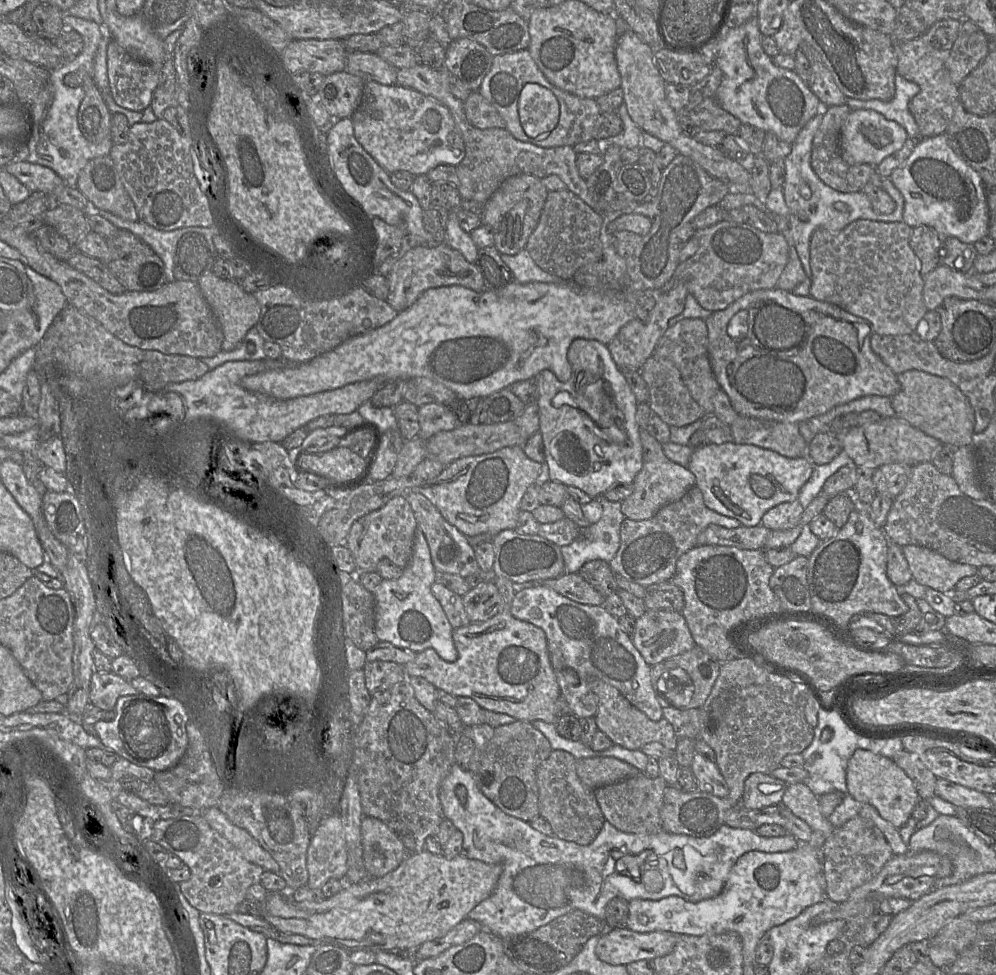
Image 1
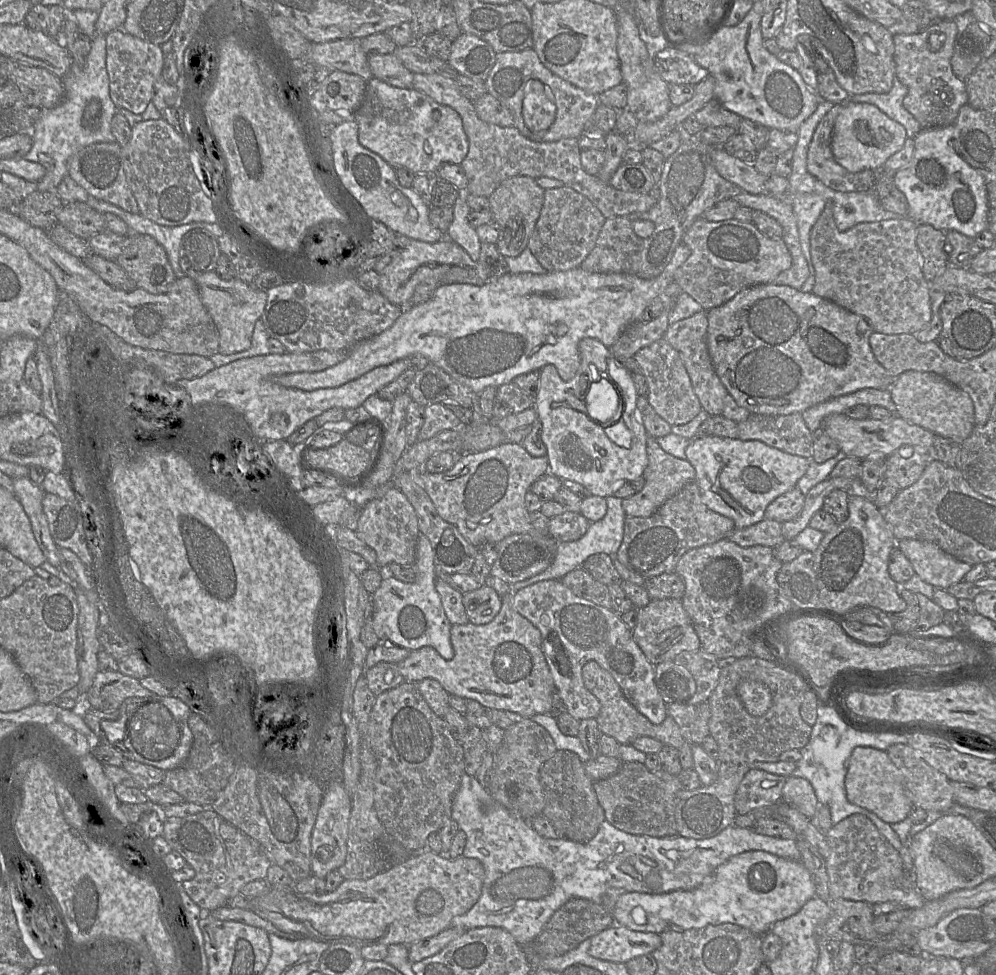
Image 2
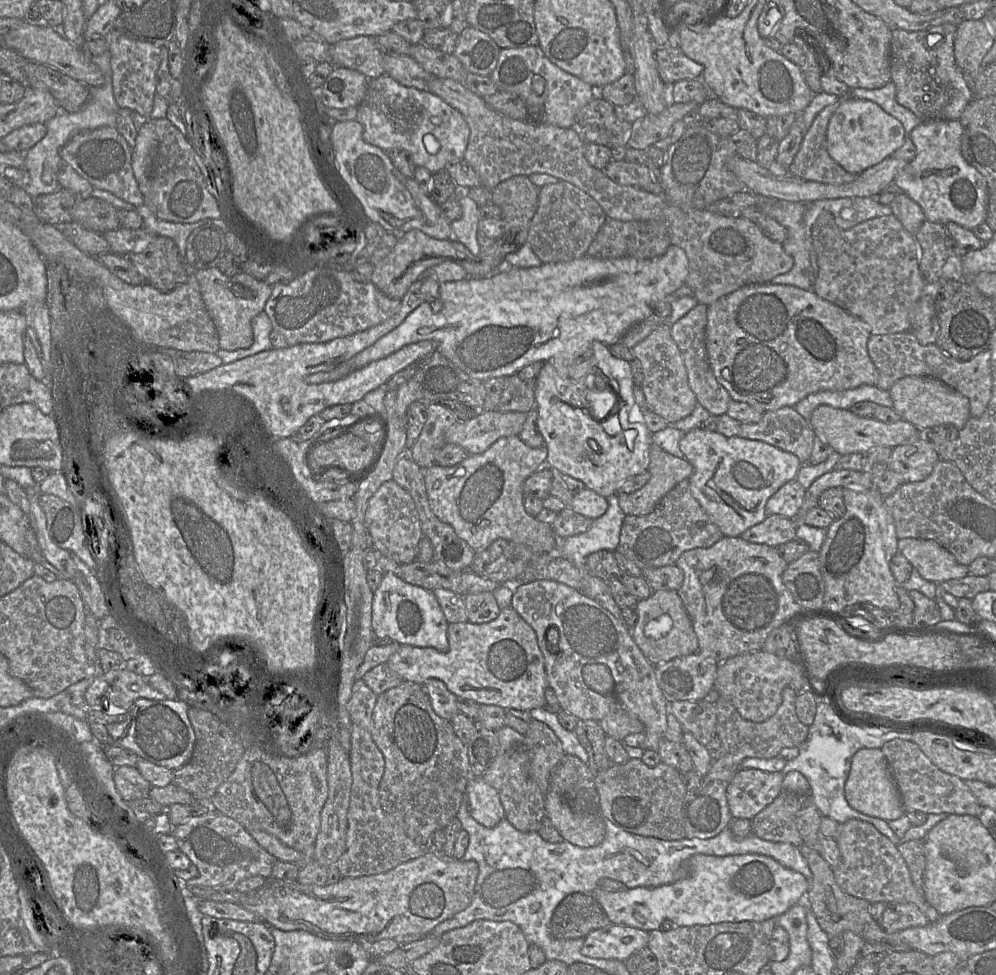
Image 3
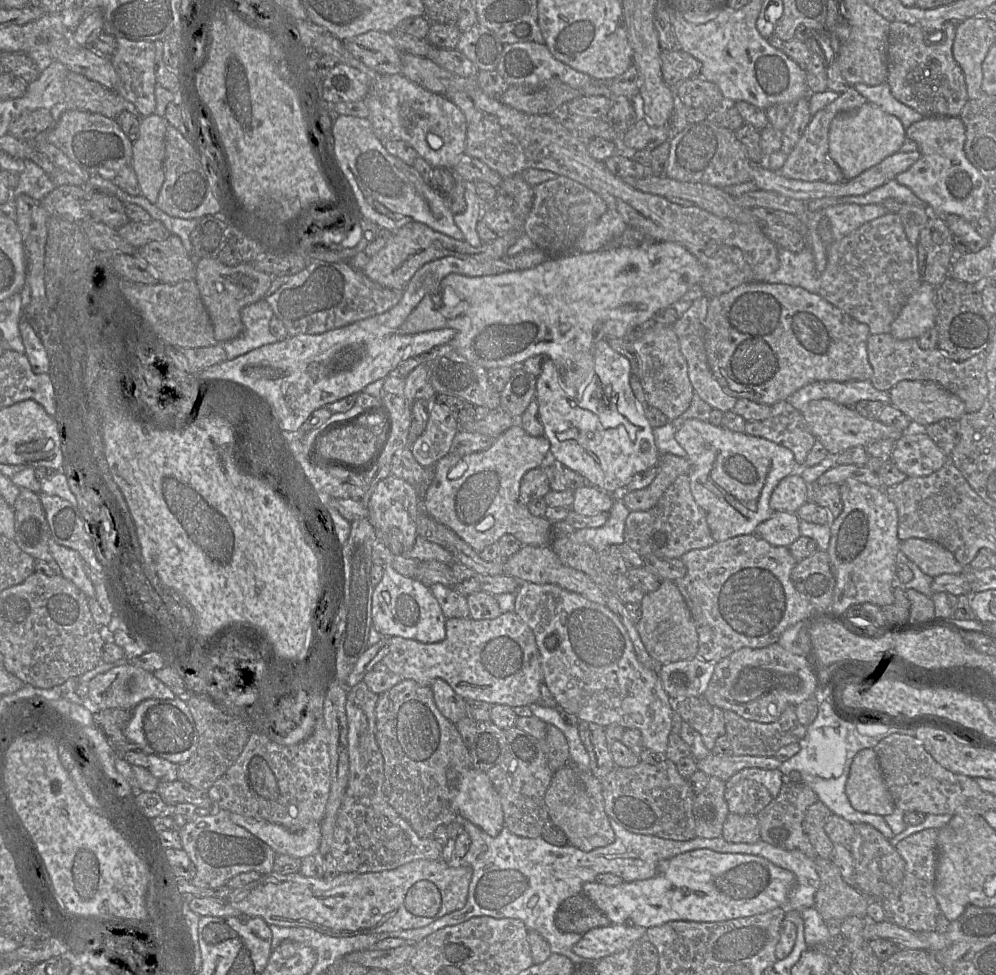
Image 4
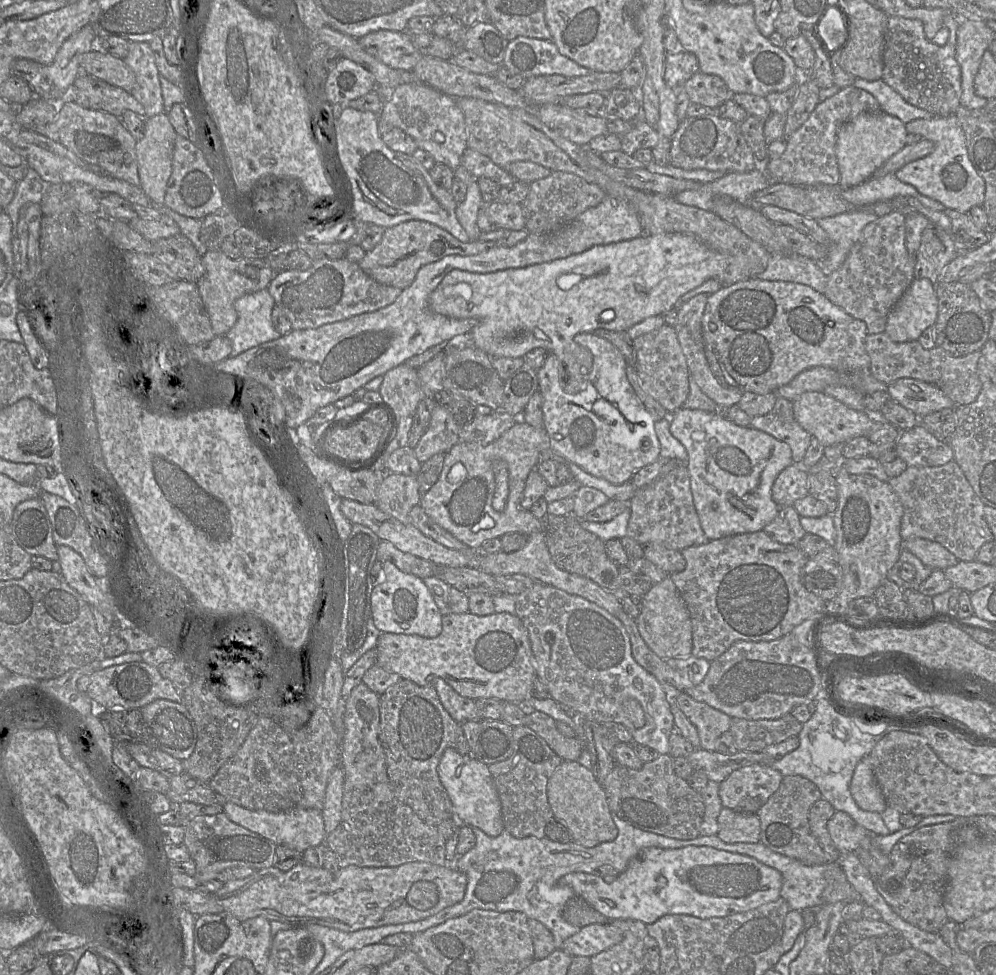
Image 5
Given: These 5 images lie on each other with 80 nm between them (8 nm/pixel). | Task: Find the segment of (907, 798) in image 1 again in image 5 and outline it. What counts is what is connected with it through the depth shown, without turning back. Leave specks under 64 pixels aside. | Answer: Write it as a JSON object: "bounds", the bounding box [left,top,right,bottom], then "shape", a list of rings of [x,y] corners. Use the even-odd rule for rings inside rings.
{"bounds":[850,757,888,813],"shape":[[[863,757],[854,770],[850,792],[856,804],[865,811],[882,813],[888,806],[872,769],[871,757]]]}

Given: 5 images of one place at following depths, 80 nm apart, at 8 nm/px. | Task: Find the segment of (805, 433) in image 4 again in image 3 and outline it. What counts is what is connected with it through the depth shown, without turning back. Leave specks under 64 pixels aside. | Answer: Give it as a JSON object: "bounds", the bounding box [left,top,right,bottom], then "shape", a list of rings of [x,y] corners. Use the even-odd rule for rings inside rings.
{"bounds":[739,406,815,464],"shape":[[[791,406],[765,412],[759,422],[743,423],[739,436],[766,442],[796,455],[802,464],[810,464],[815,432]]]}

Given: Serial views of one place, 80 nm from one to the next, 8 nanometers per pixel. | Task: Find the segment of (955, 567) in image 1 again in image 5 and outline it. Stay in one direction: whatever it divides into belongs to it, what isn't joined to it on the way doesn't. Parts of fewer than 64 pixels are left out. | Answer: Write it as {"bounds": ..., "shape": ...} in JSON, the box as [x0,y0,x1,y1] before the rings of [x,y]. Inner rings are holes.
{"bounds":[903,538,960,571],"shape":[[[924,538],[903,540],[903,548],[910,551],[932,570],[943,571],[960,561],[941,544]]]}

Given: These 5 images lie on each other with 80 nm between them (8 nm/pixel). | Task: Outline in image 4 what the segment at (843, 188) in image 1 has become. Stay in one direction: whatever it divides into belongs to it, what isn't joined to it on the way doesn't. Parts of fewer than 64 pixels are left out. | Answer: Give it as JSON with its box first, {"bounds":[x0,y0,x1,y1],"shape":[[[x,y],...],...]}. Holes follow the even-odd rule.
{"bounds":[779,86,867,183],"shape":[[[853,86],[839,94],[832,103],[820,109],[811,117],[803,135],[794,149],[787,155],[779,173],[787,178],[803,181],[822,181],[827,183],[841,183],[845,181],[840,167],[834,162],[829,154],[829,129],[832,119],[840,112],[859,108],[867,102]]]}

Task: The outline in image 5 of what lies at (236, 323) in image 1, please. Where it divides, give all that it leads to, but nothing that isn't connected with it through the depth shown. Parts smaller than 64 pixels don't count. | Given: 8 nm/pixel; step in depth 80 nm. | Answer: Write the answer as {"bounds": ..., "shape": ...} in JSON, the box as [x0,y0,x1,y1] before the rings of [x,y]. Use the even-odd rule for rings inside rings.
{"bounds":[197,249,275,336],"shape":[[[220,249],[207,250],[202,255],[204,275],[197,281],[199,293],[209,314],[215,336],[224,336],[237,321],[235,301],[250,293],[268,288],[275,272],[266,258],[228,258]]]}

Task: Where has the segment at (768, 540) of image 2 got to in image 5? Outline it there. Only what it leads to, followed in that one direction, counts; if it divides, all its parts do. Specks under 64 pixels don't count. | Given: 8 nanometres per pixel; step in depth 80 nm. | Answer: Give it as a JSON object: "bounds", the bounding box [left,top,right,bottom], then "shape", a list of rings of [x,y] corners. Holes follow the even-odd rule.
{"bounds":[763,506,806,545],"shape":[[[793,506],[780,507],[776,517],[763,531],[779,543],[792,545],[797,545],[806,534],[800,523],[800,515]]]}

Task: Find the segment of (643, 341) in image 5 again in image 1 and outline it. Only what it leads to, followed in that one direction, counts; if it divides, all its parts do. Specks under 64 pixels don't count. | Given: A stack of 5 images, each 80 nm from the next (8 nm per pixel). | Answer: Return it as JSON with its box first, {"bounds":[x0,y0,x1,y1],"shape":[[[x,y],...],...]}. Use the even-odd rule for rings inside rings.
{"bounds":[640,356,706,426],"shape":[[[651,356],[640,368],[640,374],[648,385],[650,407],[669,426],[686,426],[706,415],[703,408],[692,397],[679,369],[671,361]]]}

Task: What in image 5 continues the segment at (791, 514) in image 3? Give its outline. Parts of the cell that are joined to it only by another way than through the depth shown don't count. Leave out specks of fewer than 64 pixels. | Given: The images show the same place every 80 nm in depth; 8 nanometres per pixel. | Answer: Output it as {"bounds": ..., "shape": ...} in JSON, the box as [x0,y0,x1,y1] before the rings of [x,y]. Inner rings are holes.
{"bounds":[771,462,809,507],"shape":[[[803,462],[792,463],[783,469],[775,479],[771,495],[780,507],[793,506],[793,503],[809,494],[809,473]]]}

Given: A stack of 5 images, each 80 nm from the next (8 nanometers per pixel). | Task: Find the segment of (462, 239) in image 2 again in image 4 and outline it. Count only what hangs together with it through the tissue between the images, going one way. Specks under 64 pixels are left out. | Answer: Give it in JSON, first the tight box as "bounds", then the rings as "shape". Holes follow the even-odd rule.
{"bounds":[454,182,484,247],"shape":[[[465,182],[466,208],[464,212],[454,215],[454,222],[464,235],[464,241],[473,247],[482,244],[477,232],[477,223],[481,219],[484,205],[476,194],[475,183]]]}

